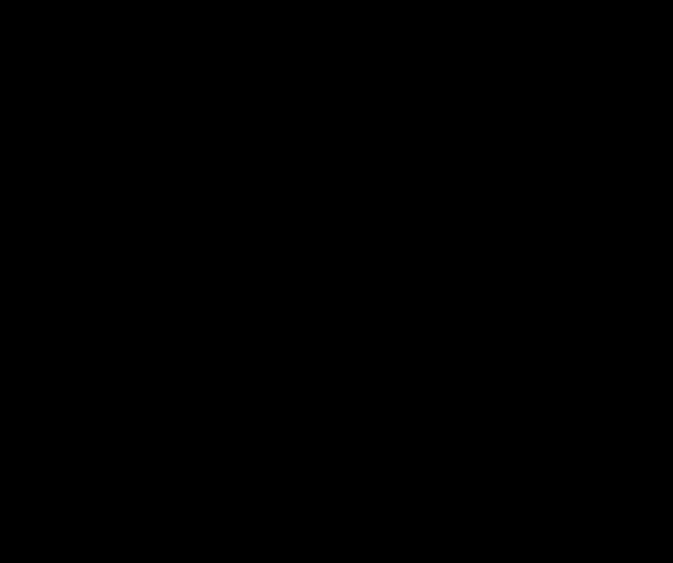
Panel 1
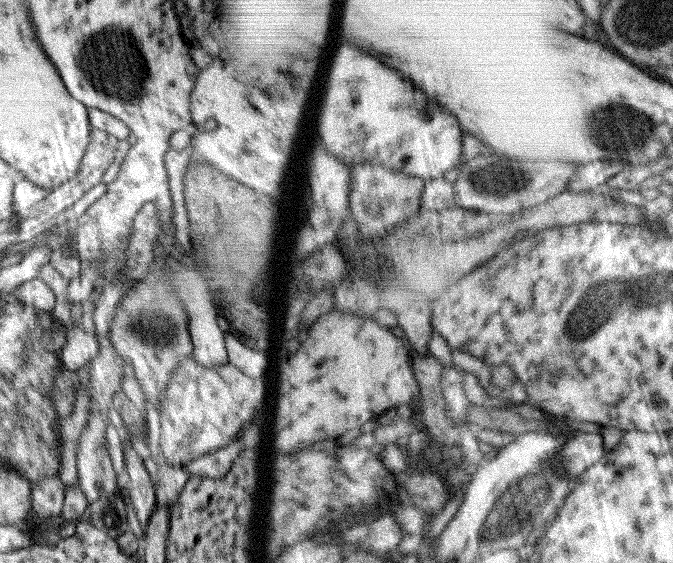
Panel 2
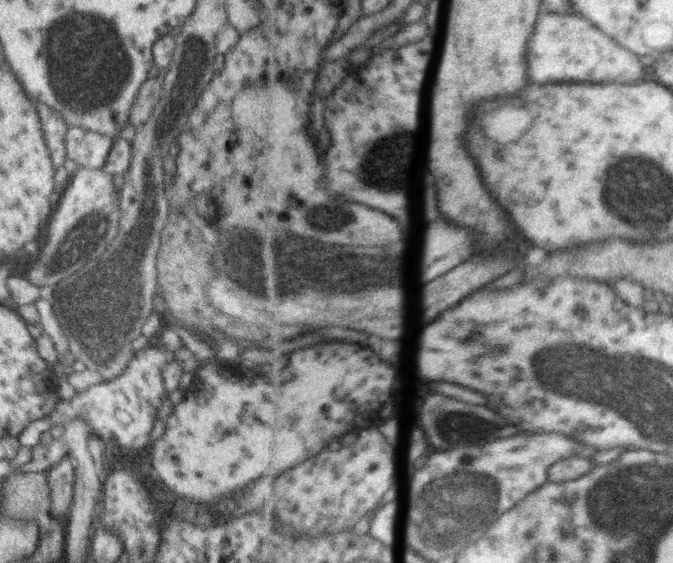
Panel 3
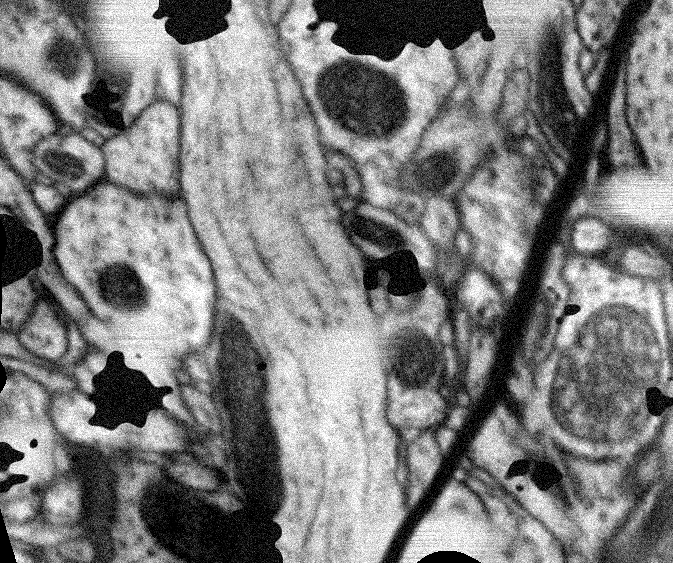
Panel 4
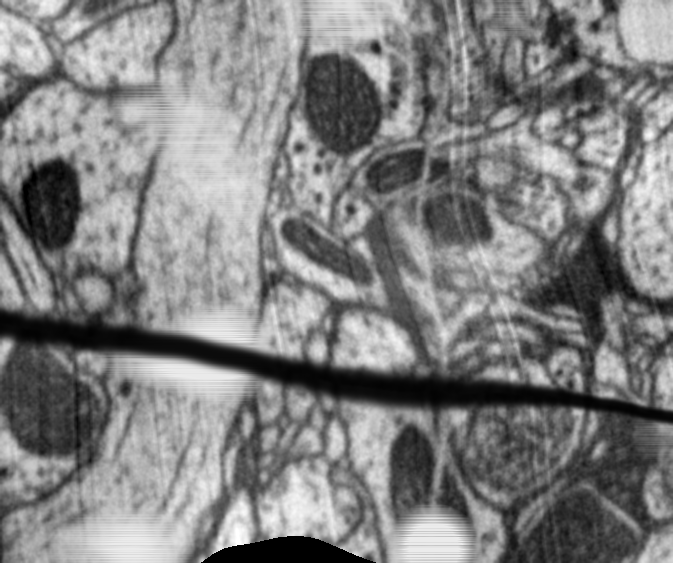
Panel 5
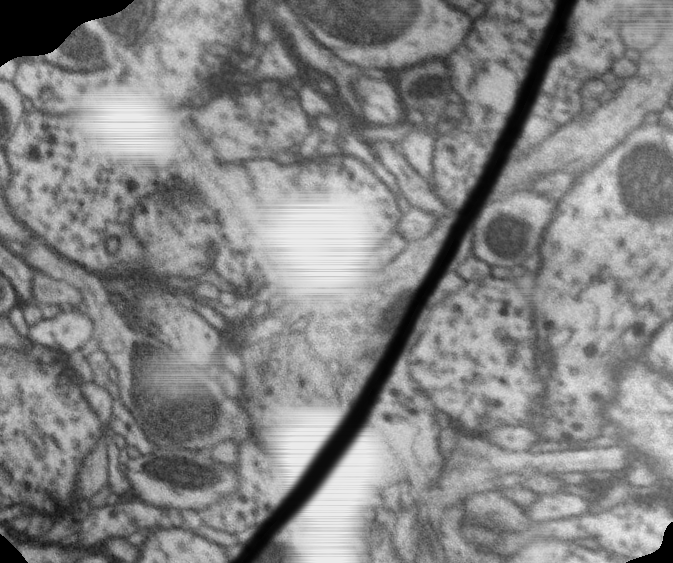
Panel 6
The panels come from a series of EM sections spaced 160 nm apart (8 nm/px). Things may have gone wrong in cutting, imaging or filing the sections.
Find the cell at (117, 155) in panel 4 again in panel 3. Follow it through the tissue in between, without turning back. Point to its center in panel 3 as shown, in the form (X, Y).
(570, 50)

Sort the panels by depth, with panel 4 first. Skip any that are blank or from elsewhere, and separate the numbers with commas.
4, 5, 3, 6, 2

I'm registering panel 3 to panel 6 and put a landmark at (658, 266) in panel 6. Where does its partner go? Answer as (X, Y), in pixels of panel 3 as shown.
(580, 108)

